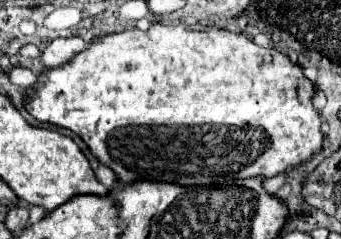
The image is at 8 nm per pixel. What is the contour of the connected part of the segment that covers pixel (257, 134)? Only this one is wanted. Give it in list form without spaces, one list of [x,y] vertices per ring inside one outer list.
[[[155,24],[149,30],[125,30],[119,34],[109,34],[101,42],[91,44],[87,50],[77,54],[67,64],[47,70],[41,76],[41,86],[35,84],[33,92],[29,94],[31,100],[27,110],[39,120],[49,122],[55,126],[63,126],[73,130],[83,138],[89,146],[91,154],[101,162],[107,164],[121,182],[133,180],[157,180],[157,182],[175,182],[181,186],[193,184],[231,184],[231,180],[251,178],[251,176],[275,176],[285,172],[287,168],[297,166],[303,160],[311,160],[315,152],[321,150],[323,132],[321,132],[321,110],[313,106],[315,84],[303,76],[303,68],[297,62],[291,62],[289,56],[277,52],[275,48],[261,48],[253,40],[249,40],[243,32],[229,32],[221,28],[211,28],[203,24]]]

